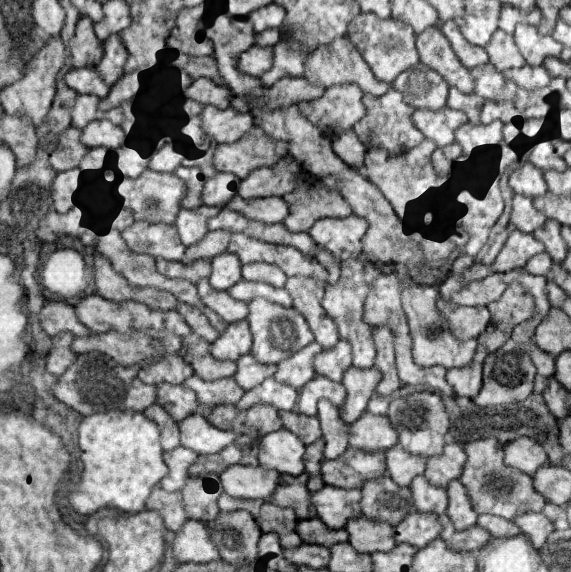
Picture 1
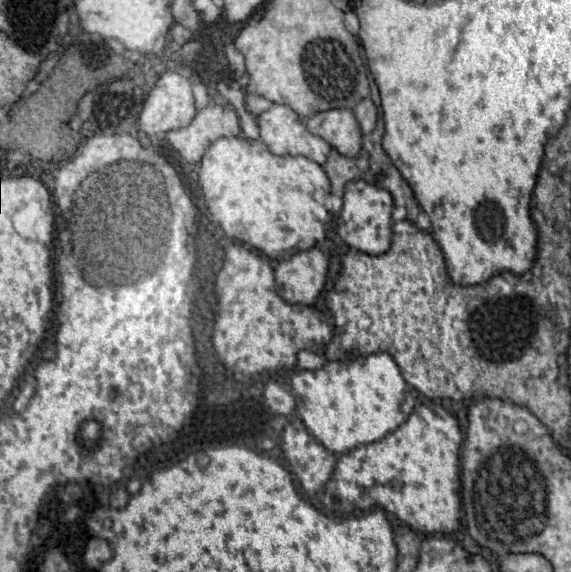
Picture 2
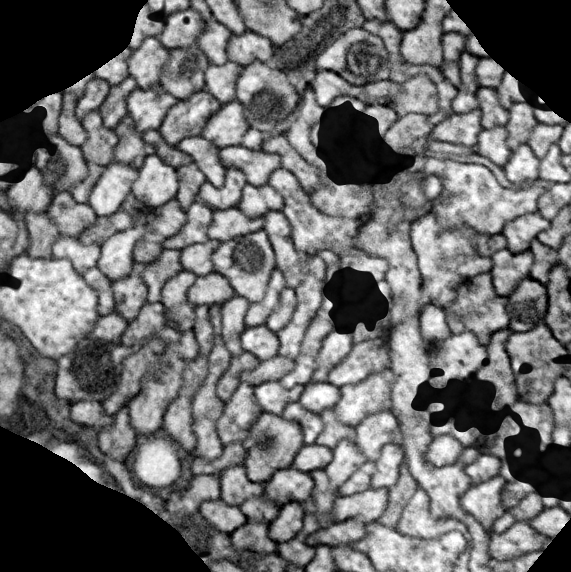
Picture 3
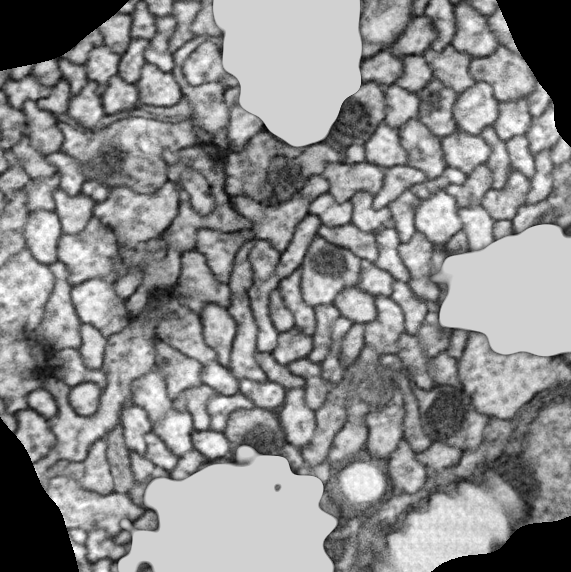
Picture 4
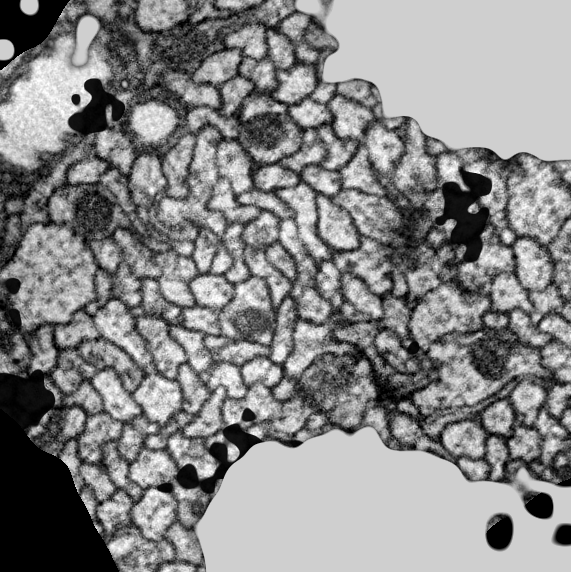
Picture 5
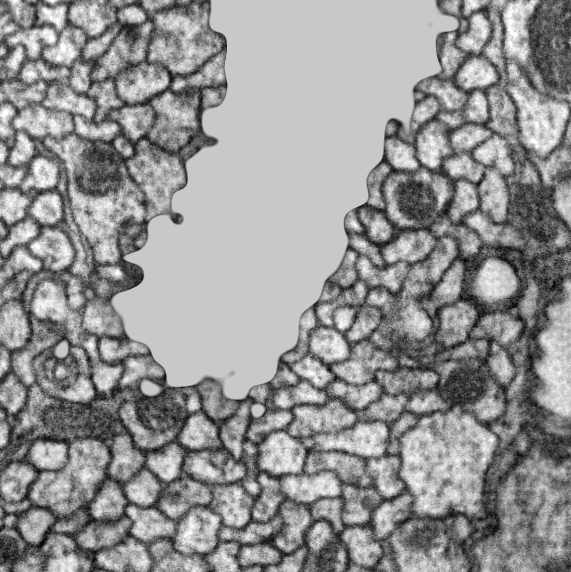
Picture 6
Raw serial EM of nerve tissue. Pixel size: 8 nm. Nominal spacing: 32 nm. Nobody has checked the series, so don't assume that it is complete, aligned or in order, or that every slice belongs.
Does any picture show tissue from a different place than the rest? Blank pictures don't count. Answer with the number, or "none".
2

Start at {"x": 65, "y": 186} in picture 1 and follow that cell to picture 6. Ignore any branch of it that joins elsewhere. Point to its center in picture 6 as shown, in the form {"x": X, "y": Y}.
{"x": 494, "y": 197}

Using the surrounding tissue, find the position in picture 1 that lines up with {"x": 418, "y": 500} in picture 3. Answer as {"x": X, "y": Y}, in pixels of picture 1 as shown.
{"x": 203, "y": 48}

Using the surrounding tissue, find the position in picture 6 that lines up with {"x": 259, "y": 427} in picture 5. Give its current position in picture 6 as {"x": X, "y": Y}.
{"x": 195, "y": 397}

